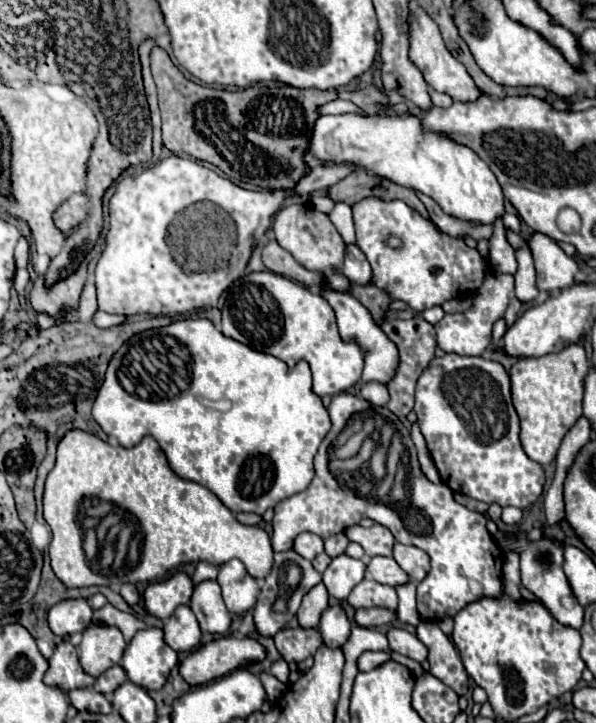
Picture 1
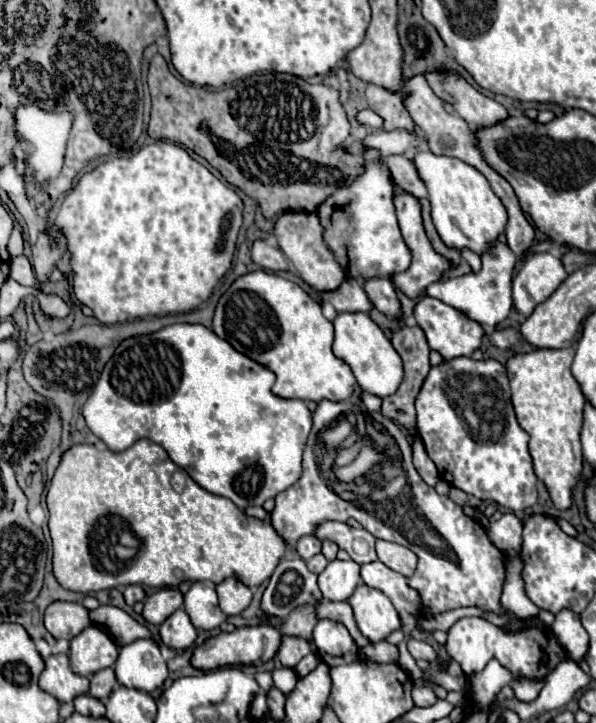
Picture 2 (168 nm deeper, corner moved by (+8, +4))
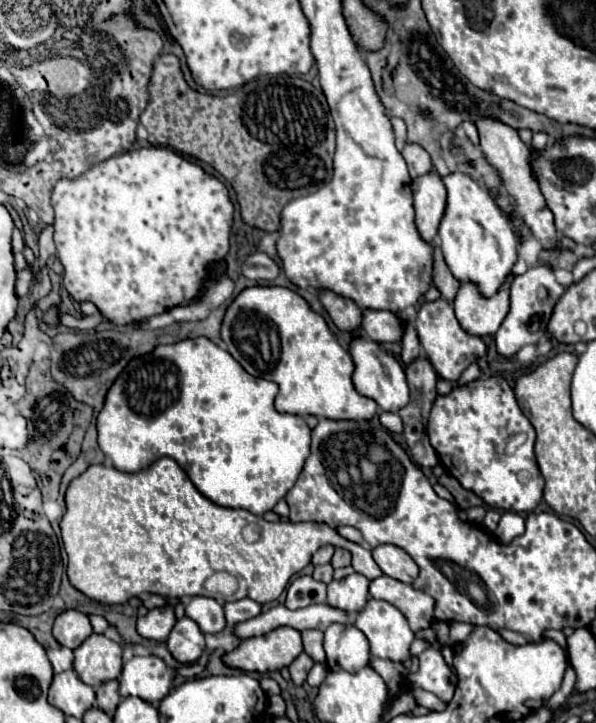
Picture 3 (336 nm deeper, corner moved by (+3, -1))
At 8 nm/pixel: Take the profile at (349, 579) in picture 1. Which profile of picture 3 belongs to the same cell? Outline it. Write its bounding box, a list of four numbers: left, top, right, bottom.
[327,573,369,615]

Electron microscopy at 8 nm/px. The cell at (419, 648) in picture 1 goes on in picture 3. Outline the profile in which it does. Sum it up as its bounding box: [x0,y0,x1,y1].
[409,645,455,703]

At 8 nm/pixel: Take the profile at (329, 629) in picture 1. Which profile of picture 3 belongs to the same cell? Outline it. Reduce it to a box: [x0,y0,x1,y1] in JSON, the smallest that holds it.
[325,623,369,673]

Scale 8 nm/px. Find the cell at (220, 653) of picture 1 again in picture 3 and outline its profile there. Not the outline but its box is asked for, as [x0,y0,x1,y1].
[223,627,301,673]

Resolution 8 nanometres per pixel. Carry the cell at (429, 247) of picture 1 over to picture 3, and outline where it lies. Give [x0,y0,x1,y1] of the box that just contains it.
[413,173,447,243]

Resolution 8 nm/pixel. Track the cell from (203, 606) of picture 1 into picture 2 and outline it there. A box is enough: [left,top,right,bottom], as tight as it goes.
[184,582,226,630]

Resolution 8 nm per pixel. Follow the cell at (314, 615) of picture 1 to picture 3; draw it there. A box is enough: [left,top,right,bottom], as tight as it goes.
[301,629,325,663]

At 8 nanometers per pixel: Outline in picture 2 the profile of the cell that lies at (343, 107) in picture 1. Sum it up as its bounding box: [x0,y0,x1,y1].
[358,110,384,130]

